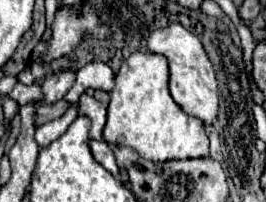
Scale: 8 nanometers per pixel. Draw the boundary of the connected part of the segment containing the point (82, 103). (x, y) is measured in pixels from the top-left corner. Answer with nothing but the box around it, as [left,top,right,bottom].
[78,93,107,140]

